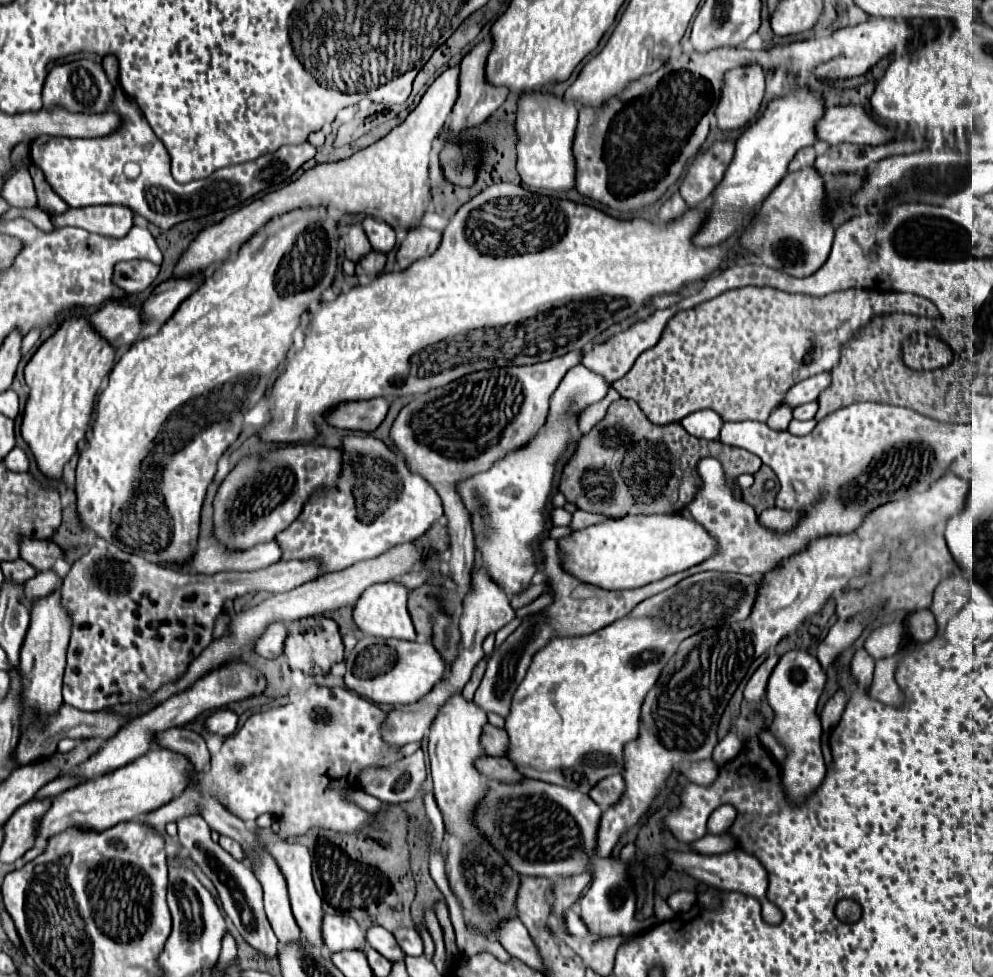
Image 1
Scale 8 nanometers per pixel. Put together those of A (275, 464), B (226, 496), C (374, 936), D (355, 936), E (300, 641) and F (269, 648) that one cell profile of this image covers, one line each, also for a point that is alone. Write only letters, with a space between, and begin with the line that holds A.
A B
C
D
E
F

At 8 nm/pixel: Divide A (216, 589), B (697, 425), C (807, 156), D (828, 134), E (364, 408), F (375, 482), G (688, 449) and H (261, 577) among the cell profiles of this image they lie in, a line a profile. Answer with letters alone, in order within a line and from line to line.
A H
B
C
D
E
F
G

